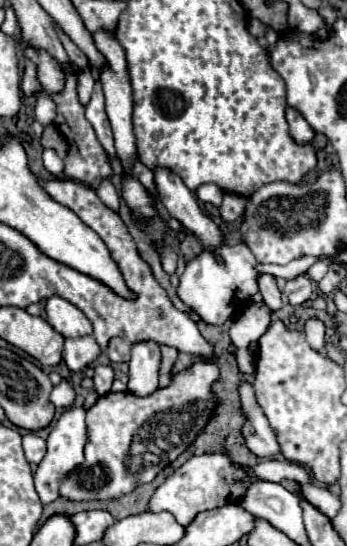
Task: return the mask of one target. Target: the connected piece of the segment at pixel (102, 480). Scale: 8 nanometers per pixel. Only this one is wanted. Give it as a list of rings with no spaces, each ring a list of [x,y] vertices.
[[[203,358],[181,372],[171,372],[169,378],[169,386],[157,388],[145,398],[137,398],[129,392],[109,392],[99,396],[95,406],[87,410],[85,462],[61,484],[61,496],[69,500],[109,500],[129,494],[135,486],[151,482],[165,466],[177,460],[195,442],[195,438],[209,424],[213,410],[219,406],[219,396],[213,392],[213,384],[219,380],[219,366],[215,360]]]

